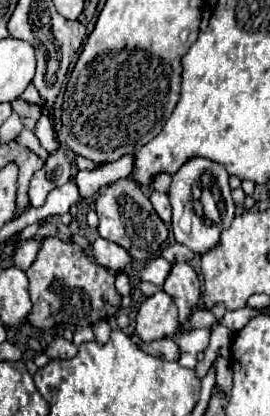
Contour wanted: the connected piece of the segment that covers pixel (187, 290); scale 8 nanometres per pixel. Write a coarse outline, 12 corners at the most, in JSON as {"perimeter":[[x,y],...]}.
{"perimeter":[[186,262],[172,266],[162,288],[180,322],[200,304],[200,280]]}

